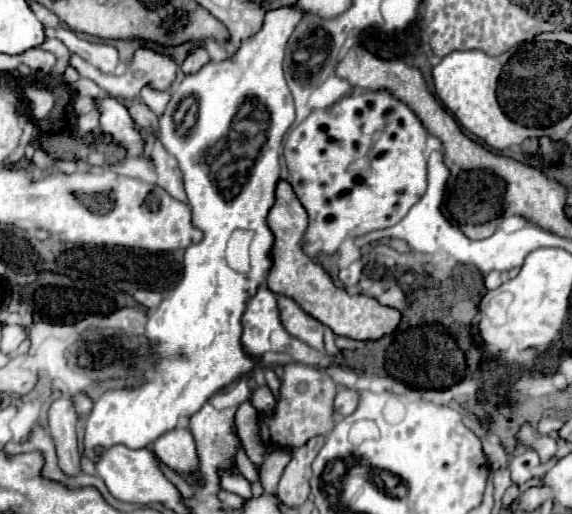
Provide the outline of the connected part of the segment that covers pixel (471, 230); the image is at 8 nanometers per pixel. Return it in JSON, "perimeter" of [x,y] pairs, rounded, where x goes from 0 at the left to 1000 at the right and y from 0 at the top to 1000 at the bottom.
{"perimeter":[[[862,430],[844,434],[844,438],[809,434],[806,442],[813,442],[813,449],[809,449],[809,453],[813,453],[820,465],[848,465],[848,461],[855,461],[855,457],[862,453]]]}

